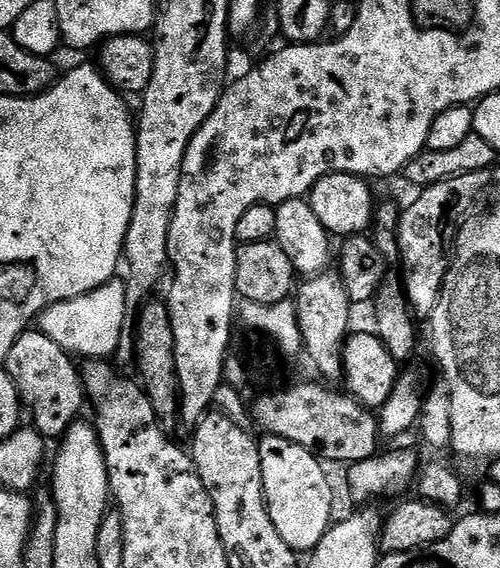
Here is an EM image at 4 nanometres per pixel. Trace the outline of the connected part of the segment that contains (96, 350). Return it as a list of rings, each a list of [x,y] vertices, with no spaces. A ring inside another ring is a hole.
[[[112,279],[77,299],[53,303],[44,313],[39,314],[37,318],[38,328],[49,331],[53,343],[57,343],[66,353],[70,353],[76,358],[110,358],[114,354],[120,332],[124,328],[124,288],[125,285],[122,280]]]

